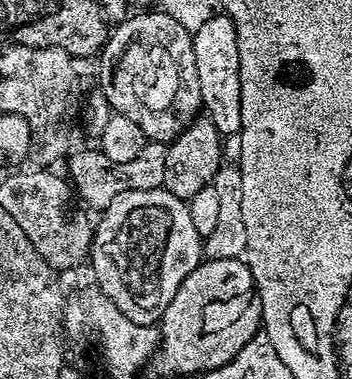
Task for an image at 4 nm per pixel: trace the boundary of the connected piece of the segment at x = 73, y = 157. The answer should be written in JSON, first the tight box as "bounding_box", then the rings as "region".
{"bounding_box":[68,141,167,212],"region":[[[146,141],[143,152],[135,156],[135,160],[111,160],[99,148],[93,150],[74,149],[68,155],[69,174],[68,181],[75,191],[76,197],[90,206],[88,209],[93,212],[100,212],[115,200],[122,192],[139,192],[140,190],[159,190],[163,187],[163,175],[165,161],[167,160],[167,145],[164,142]]]}

